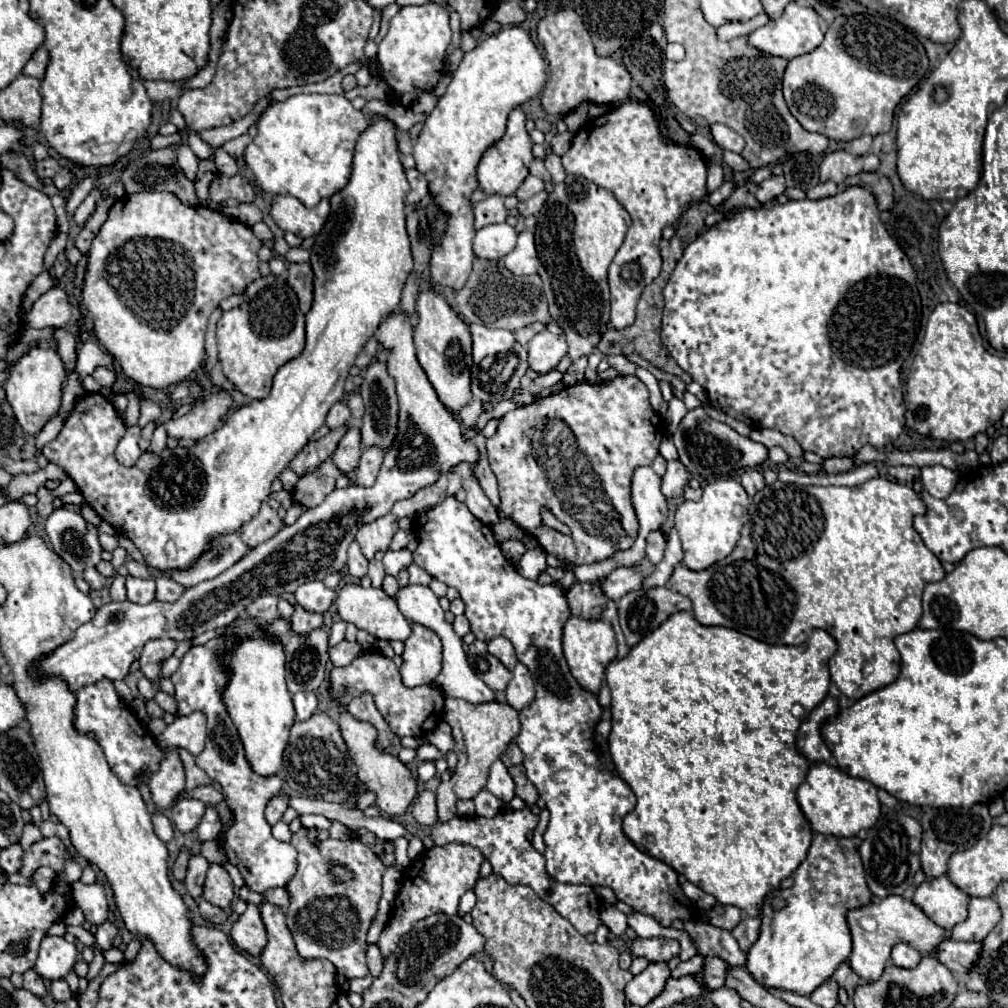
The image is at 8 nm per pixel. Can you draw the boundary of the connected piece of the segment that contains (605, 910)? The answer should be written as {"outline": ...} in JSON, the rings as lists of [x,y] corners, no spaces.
{"outline":[[[605,904],[599,912],[599,918],[601,922],[615,934],[615,936],[623,936],[625,930],[627,930],[627,922],[625,922],[625,914],[619,912],[615,906],[611,904]]]}

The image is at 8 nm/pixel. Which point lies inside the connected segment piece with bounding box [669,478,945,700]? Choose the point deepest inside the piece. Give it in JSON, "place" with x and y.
{"place":[859,575]}

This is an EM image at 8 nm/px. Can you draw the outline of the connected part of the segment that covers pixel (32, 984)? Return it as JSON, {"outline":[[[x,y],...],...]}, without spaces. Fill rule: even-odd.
{"outline":[[[35,970],[25,972],[25,974],[23,974],[23,980],[25,980],[23,988],[25,988],[27,992],[31,992],[33,996],[39,996],[39,998],[43,998],[43,996],[45,996],[47,988],[45,988],[45,984],[43,984],[43,978],[41,978]]]}

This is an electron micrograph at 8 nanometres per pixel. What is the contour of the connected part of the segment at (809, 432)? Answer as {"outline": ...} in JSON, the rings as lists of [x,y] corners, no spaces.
{"outline":[[[851,186],[845,192],[823,200],[789,200],[787,204],[761,210],[741,208],[733,216],[727,216],[705,230],[683,250],[683,256],[677,260],[677,266],[663,290],[665,310],[661,340],[675,362],[705,388],[707,400],[713,408],[745,422],[751,428],[779,430],[781,434],[793,436],[803,450],[815,452],[821,458],[853,456],[865,444],[883,450],[905,430],[905,402],[899,372],[921,326],[921,300],[915,282],[917,278],[909,258],[885,230],[873,194],[861,186]]]}

